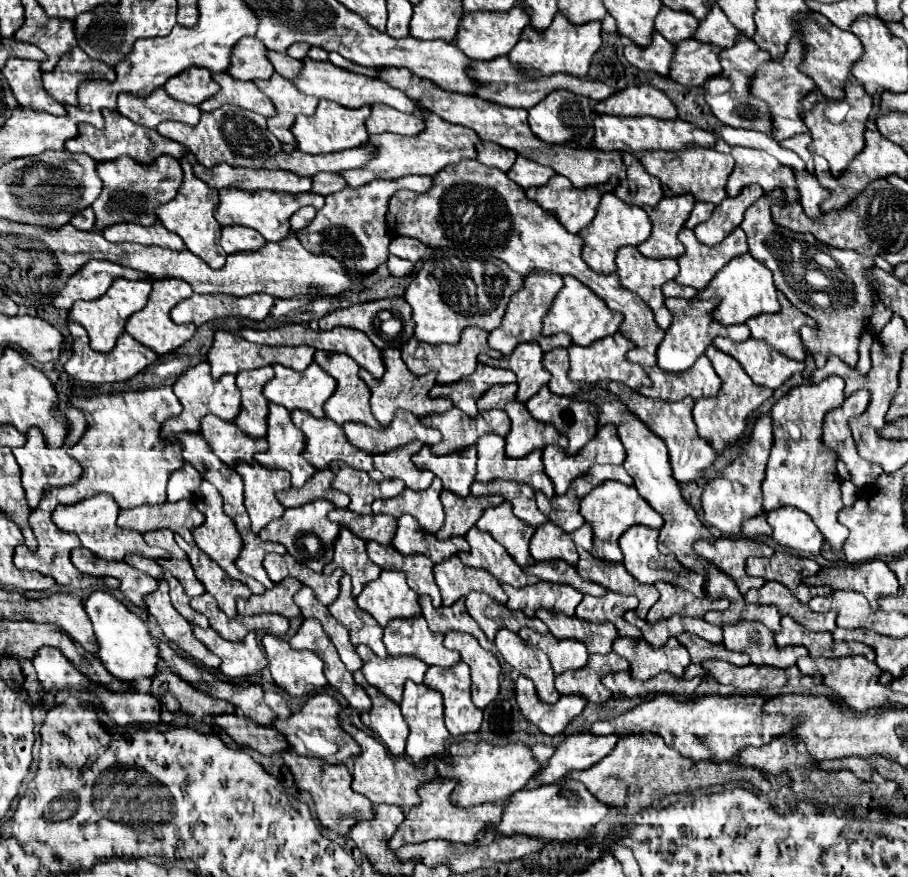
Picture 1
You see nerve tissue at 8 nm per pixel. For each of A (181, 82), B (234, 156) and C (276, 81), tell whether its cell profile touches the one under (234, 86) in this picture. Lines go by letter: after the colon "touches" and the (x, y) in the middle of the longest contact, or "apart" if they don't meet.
A: touches (215, 93)
B: touches (236, 106)
C: touches (268, 97)

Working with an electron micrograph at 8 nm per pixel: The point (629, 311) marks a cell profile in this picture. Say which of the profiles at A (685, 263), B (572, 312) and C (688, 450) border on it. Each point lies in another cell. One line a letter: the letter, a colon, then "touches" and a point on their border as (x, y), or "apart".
A: apart
B: touches (599, 298)
C: touches (664, 400)

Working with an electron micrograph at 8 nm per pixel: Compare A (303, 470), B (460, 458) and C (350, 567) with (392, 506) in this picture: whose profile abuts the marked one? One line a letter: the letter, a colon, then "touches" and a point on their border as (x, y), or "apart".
A: apart
B: touches (439, 480)
C: apart

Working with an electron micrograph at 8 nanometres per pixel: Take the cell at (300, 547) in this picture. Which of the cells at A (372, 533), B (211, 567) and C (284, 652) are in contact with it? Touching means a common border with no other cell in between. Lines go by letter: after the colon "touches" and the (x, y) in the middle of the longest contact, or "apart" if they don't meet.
A: touches (331, 519)
B: apart
C: apart

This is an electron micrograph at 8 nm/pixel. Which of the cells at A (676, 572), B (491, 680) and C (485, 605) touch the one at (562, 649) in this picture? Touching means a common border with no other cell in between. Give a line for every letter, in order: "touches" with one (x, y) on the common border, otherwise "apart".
A: apart
B: apart
C: touches (532, 629)

